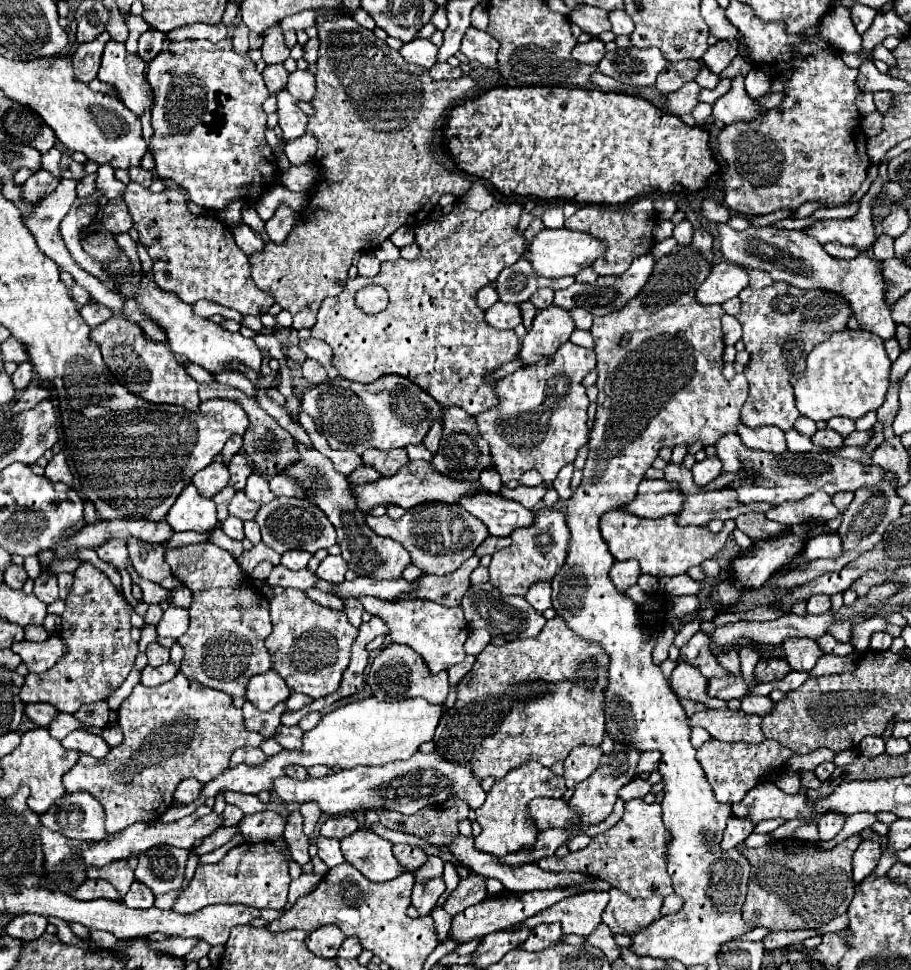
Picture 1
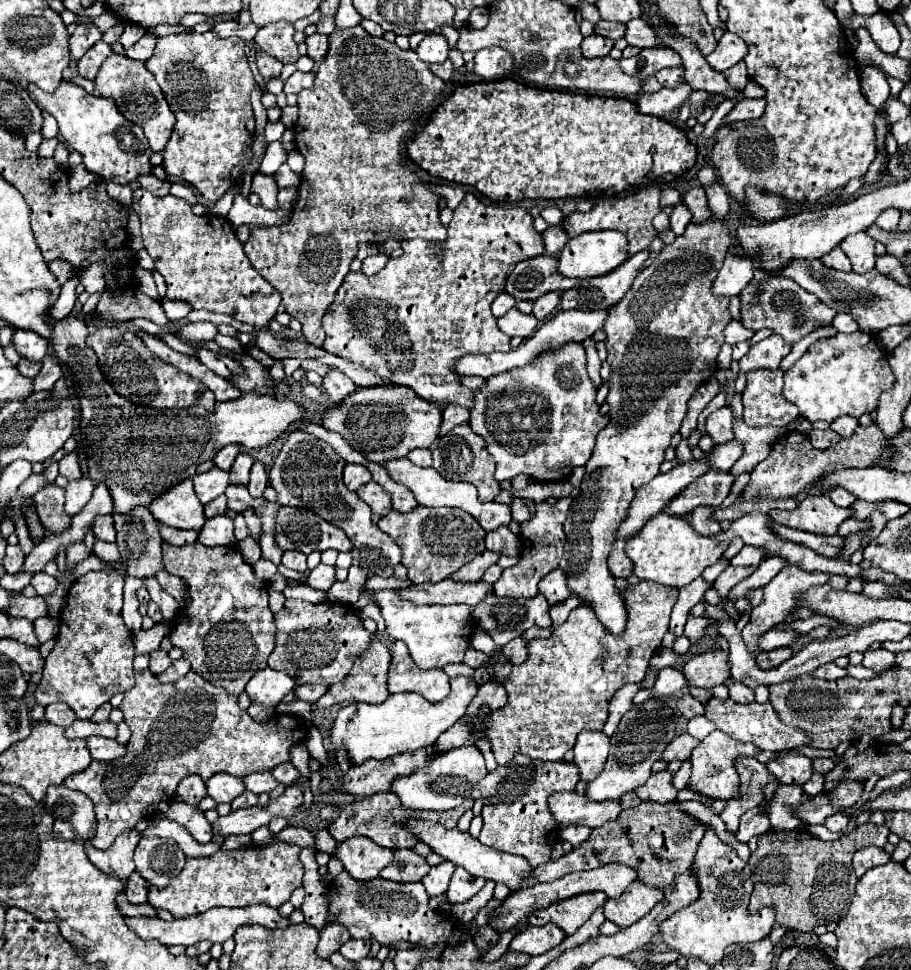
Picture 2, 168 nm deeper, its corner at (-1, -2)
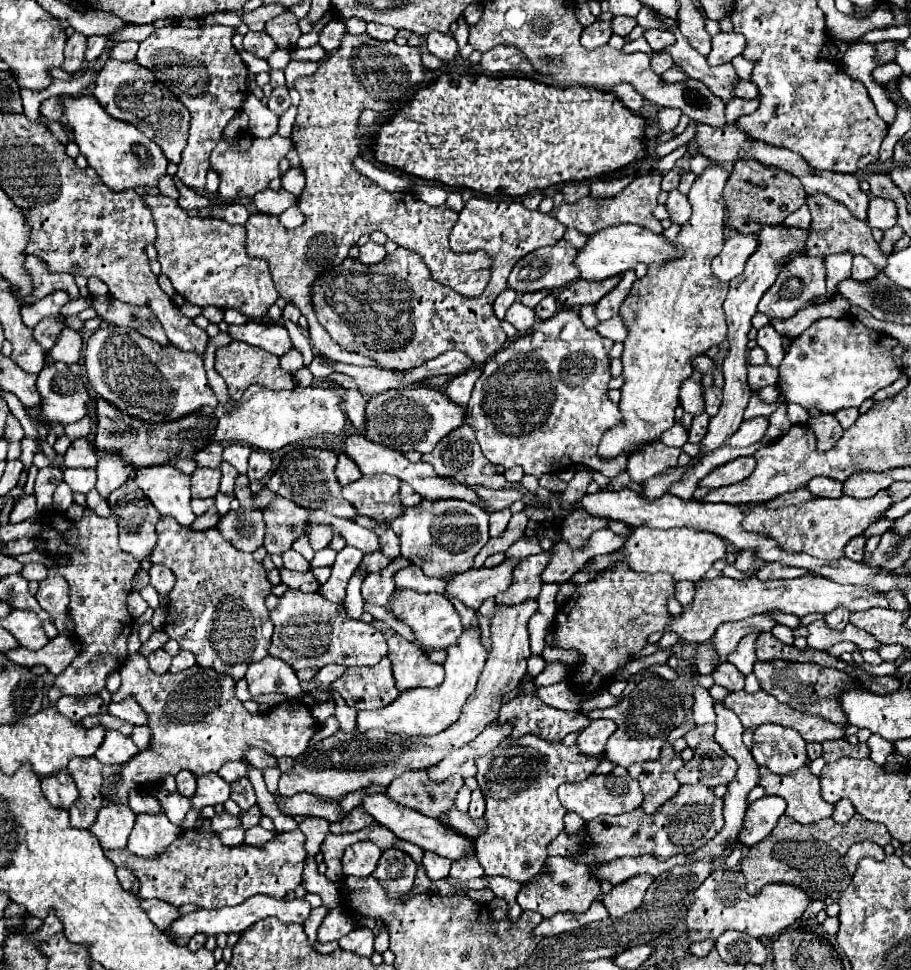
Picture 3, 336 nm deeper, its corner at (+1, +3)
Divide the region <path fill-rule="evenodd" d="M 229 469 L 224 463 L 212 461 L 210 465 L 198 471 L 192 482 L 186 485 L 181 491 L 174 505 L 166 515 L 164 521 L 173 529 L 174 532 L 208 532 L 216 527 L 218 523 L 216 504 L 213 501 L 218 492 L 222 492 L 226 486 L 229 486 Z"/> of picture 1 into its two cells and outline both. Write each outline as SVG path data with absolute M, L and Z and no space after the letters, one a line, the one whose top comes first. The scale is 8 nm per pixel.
M212 461L210 465L198 471L192 484L198 490L198 494L206 499L213 499L218 492L222 492L226 486L229 486L229 469L224 463Z
M190 482L181 491L164 521L174 532L208 532L218 523L216 504L213 499L206 499Z

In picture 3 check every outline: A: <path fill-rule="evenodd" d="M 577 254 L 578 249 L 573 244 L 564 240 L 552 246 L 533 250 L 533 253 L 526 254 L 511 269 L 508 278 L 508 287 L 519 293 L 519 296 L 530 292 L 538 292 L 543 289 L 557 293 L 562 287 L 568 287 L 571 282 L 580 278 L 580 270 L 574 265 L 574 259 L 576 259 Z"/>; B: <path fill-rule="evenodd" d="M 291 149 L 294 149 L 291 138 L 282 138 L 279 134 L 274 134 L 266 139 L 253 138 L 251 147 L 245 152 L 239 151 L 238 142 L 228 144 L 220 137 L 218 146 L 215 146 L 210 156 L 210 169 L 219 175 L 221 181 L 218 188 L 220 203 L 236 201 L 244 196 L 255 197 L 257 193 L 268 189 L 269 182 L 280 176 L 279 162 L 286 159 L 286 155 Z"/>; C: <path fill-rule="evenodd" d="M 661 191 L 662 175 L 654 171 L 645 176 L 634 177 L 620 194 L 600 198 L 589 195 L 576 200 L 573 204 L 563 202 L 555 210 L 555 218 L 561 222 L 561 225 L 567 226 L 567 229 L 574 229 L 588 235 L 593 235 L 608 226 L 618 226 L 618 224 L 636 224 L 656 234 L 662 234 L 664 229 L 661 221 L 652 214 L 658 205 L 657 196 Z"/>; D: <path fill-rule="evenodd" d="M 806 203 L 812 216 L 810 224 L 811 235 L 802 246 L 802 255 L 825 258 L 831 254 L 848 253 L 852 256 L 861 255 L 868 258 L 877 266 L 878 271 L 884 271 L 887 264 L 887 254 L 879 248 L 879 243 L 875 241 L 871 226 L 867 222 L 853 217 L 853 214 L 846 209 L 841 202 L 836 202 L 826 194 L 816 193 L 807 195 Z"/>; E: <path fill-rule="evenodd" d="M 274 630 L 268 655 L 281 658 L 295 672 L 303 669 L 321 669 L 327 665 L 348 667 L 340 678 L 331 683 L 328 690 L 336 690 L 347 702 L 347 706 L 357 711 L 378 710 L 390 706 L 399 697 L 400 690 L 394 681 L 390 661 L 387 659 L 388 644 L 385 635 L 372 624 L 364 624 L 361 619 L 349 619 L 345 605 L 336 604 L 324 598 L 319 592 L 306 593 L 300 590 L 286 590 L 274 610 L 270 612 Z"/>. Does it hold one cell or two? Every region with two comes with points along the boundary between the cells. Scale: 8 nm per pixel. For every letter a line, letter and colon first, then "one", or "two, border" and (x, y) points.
A: one
B: one
C: one
D: one
E: two, border (385, 657), (372, 665), (353, 665), (348, 667)

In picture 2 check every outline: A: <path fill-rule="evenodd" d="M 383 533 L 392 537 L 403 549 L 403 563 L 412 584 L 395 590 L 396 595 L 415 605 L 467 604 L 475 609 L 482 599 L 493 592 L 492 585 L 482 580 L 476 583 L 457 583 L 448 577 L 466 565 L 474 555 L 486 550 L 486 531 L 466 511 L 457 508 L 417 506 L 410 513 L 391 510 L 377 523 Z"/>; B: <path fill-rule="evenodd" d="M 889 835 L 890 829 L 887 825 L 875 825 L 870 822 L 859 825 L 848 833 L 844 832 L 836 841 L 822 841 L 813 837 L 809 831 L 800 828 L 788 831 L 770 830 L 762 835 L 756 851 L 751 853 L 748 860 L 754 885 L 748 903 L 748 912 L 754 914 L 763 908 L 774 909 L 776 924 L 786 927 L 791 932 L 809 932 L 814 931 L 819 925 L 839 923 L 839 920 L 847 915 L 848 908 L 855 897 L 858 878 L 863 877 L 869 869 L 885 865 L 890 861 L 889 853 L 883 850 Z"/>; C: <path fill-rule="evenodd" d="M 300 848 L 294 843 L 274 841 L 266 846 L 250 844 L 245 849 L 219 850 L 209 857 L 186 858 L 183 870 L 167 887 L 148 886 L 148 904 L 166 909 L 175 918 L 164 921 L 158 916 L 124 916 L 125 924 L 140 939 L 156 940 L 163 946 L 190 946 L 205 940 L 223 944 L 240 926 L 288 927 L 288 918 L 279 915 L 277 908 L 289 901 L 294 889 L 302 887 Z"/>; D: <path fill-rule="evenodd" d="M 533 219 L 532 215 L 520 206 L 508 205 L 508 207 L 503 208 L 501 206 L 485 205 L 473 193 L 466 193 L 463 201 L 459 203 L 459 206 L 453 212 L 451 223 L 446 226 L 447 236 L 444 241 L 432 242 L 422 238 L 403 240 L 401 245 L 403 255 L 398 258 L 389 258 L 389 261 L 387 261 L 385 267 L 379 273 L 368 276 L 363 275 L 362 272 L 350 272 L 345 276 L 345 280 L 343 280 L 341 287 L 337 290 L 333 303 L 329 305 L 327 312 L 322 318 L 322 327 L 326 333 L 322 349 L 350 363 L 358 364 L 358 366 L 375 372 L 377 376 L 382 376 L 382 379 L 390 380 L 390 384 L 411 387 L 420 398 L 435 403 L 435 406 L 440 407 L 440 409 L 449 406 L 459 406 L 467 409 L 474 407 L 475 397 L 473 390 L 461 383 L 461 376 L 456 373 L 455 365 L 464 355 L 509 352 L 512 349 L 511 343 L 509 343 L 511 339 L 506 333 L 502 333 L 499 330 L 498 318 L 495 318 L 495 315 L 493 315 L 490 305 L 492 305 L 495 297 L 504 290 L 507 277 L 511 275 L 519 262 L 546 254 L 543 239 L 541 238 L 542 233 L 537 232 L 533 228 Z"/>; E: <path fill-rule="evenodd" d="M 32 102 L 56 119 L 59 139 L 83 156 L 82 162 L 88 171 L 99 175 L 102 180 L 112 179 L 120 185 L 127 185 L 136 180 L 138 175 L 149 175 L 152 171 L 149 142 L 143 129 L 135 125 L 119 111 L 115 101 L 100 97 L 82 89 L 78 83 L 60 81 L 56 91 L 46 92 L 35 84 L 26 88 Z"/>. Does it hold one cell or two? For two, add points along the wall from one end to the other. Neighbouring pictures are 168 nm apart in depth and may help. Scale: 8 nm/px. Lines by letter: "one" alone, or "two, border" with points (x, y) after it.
A: two, border (447, 578), (436, 582), (412, 583)
B: two, border (882, 848), (876, 845), (868, 845), (859, 848), (853, 854), (851, 866), (857, 878)
C: two, border (276, 909), (263, 903), (240, 907), (215, 906), (199, 914), (175, 918)
D: one
E: one

